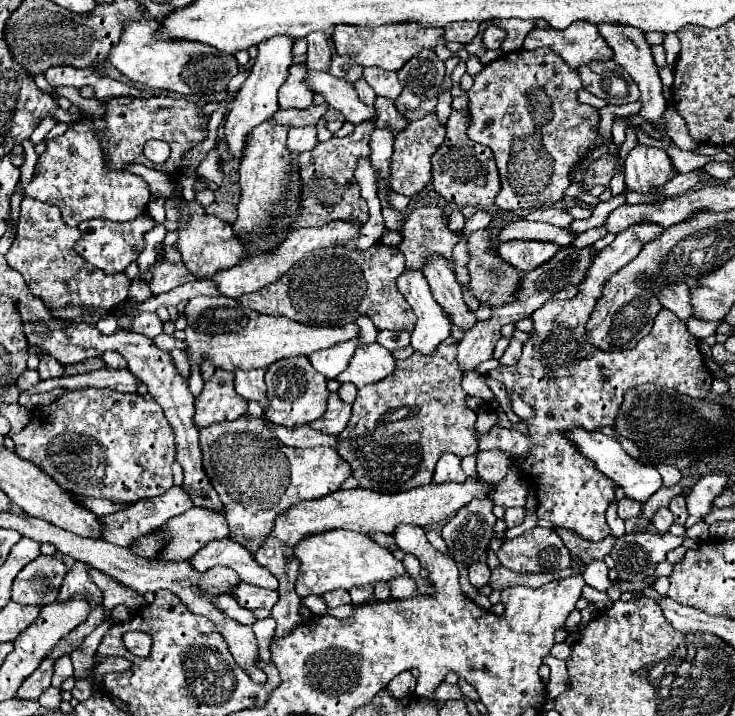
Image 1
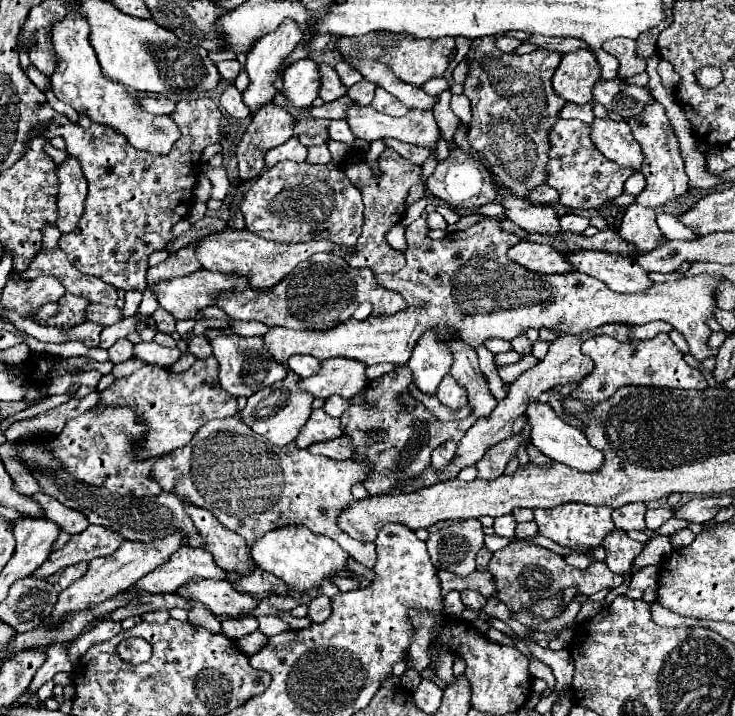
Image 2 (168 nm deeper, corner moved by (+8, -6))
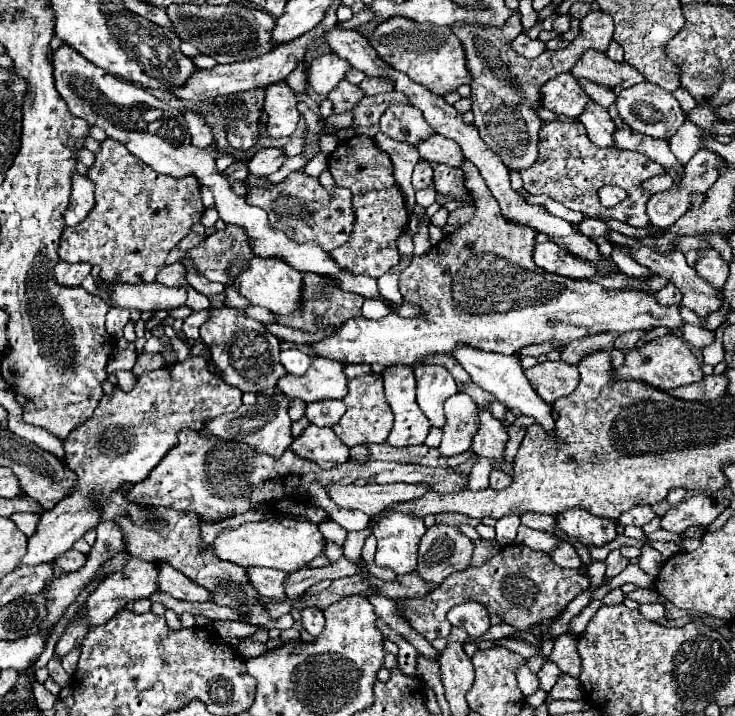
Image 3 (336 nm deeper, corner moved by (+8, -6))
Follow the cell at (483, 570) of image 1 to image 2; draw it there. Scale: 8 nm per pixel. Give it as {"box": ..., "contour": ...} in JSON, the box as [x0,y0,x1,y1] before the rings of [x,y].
{"box":[461,591,485,609],"contour":[[[461,591],[461,601],[465,603],[465,607],[471,607],[471,609],[479,609],[485,605],[485,597],[479,593],[479,591]]]}

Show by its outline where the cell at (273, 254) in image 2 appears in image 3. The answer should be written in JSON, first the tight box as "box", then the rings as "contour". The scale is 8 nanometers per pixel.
{"box":[231,257,303,315],"contour":[[[255,257],[249,267],[237,263],[231,265],[231,275],[235,277],[233,285],[239,289],[239,293],[251,303],[265,307],[273,311],[275,315],[289,315],[301,311],[301,293],[303,293],[303,275],[299,271],[293,271],[285,261],[279,259],[261,259]]]}

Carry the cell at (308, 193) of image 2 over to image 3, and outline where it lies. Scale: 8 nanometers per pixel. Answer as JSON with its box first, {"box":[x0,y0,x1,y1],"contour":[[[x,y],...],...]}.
{"box":[247,169,353,251],"contour":[[[303,169],[291,173],[283,183],[277,183],[275,189],[253,187],[247,193],[247,203],[265,209],[273,227],[285,231],[291,239],[299,243],[315,241],[321,247],[325,247],[325,251],[333,251],[341,247],[341,243],[345,243],[345,239],[349,239],[351,235],[353,205],[349,191],[343,191],[341,187],[335,185],[335,195],[331,197],[327,195],[319,179],[309,177]]]}

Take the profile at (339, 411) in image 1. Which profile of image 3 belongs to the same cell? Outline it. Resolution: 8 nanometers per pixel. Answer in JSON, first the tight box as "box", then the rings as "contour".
{"box":[291,425,349,471],"contour":[[[309,425],[303,435],[293,441],[291,451],[301,459],[317,463],[325,471],[349,459],[349,447],[343,445],[341,439],[329,427],[317,425]]]}

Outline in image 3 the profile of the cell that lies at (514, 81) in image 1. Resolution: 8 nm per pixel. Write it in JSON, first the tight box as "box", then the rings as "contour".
{"box":[453,11,613,171],"contour":[[[591,11],[583,19],[583,31],[567,49],[561,51],[545,51],[537,59],[525,59],[517,55],[511,47],[511,41],[523,31],[521,15],[513,13],[503,27],[489,27],[479,23],[457,23],[453,25],[453,33],[461,39],[465,47],[465,57],[469,63],[469,71],[473,71],[471,83],[471,101],[475,127],[481,133],[481,139],[501,157],[501,161],[515,171],[531,167],[537,159],[537,143],[539,143],[539,125],[535,109],[541,107],[539,89],[557,75],[569,71],[583,55],[583,51],[607,51],[613,37],[613,19],[603,11]]]}

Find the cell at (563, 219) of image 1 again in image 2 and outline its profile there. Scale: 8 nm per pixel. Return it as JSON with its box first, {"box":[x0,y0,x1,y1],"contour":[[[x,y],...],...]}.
{"box":[559,215,589,233],"contour":[[[561,215],[559,217],[559,225],[563,231],[575,231],[575,233],[583,233],[589,225],[587,217],[579,217],[579,215]]]}

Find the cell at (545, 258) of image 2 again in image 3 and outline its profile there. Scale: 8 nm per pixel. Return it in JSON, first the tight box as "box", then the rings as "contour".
{"box":[535,243,597,279],"contour":[[[537,243],[535,247],[535,263],[537,267],[549,271],[549,273],[557,273],[569,279],[589,279],[597,273],[597,267],[585,259],[579,259],[575,255],[571,255],[569,251],[557,247],[557,243]]]}

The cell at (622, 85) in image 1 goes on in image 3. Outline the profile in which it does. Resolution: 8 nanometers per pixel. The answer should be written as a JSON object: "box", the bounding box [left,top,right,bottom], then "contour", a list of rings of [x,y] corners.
{"box":[617,81,687,139],"contour":[[[649,81],[639,83],[637,87],[631,87],[631,89],[623,89],[617,97],[617,107],[619,107],[621,119],[631,127],[633,133],[647,135],[653,139],[671,139],[677,133],[677,129],[687,121],[687,113],[683,113],[675,95]]]}

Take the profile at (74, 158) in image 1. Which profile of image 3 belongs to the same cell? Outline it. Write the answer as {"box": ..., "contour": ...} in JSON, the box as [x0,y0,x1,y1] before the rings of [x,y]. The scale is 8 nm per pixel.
{"box":[63,173,95,227],"contour":[[[79,173],[73,175],[71,205],[69,205],[67,211],[63,213],[63,219],[65,219],[65,223],[67,223],[69,227],[81,223],[81,221],[91,213],[91,209],[95,207],[93,191],[95,191],[95,185],[91,183],[89,177],[83,177],[83,175],[79,175]]]}

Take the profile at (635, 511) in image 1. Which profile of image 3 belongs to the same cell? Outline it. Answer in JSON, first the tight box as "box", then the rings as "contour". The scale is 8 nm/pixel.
{"box":[621,505,655,527],"contour":[[[643,505],[643,507],[633,507],[631,511],[627,511],[627,513],[621,517],[621,525],[623,525],[623,527],[625,527],[625,525],[641,527],[641,525],[649,523],[653,517],[655,517],[655,513],[653,513],[651,507],[647,507],[647,505]]]}

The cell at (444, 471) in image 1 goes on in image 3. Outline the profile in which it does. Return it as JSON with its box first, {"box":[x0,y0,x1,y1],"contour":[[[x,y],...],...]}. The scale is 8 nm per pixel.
{"box":[439,395,479,457],"contour":[[[453,395],[445,401],[447,427],[439,445],[441,455],[451,457],[467,451],[479,429],[479,411],[469,395]]]}

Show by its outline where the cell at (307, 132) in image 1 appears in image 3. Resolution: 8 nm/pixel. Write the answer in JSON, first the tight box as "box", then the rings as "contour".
{"box":[249,149,287,177],"contour":[[[259,149],[249,161],[249,173],[255,177],[265,177],[271,175],[273,171],[277,171],[283,163],[287,161],[287,157],[283,155],[281,149]]]}

